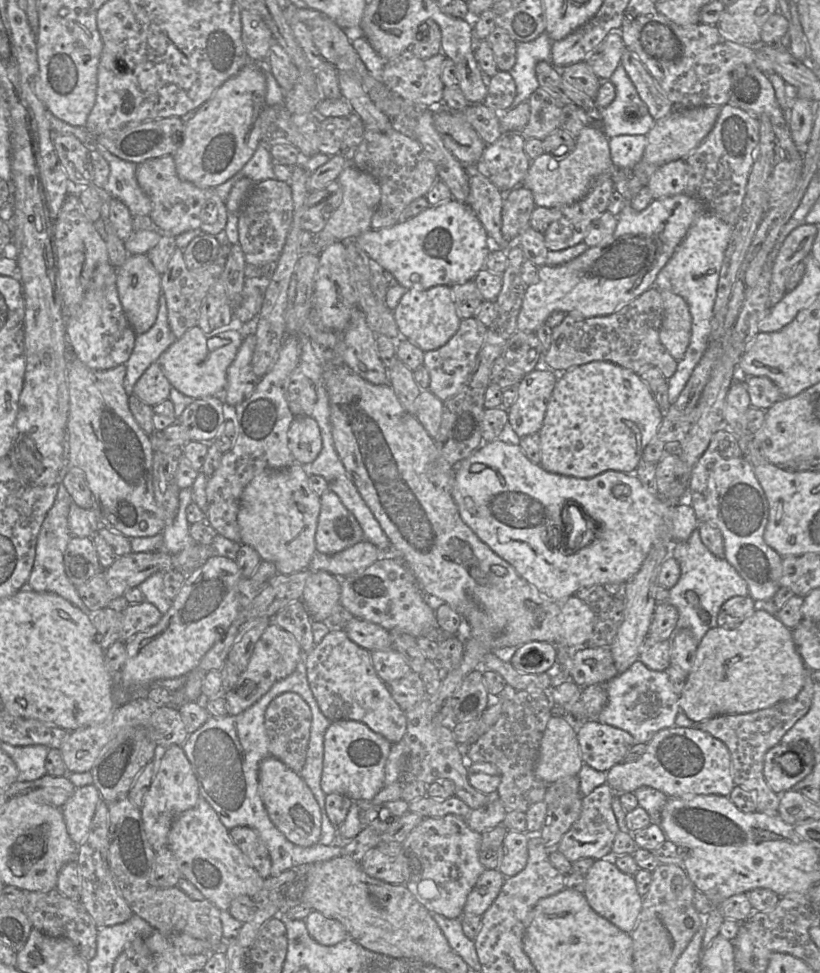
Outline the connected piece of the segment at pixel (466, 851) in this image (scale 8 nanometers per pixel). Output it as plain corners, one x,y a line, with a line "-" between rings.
455,814
424,818
402,843
412,867
412,874
405,886
429,912
438,913
449,919
461,919
467,897
485,870
479,860
481,842
482,834
473,831
465,819

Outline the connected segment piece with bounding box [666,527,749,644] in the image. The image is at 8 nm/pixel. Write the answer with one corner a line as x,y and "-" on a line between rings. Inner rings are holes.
698,527
686,541
674,542
670,555
677,560
681,574
678,582
669,589
669,598
666,602
678,610
679,618
676,631
689,629
699,644
709,629
718,626
717,616
721,606
734,596
748,596
748,586
726,559
718,558
708,550
701,540
-
688,591
693,591
697,595
699,607
709,614
708,621
704,621
698,608
687,600
686,593

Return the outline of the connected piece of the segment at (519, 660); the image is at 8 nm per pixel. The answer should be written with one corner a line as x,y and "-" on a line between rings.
527,642
510,653
510,663
520,673
541,674
557,660
558,648
549,642

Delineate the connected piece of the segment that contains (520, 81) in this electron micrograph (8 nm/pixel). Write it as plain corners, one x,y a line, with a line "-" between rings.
547,33
529,42
517,43
516,62
509,71
516,84
516,97
510,108
528,101
540,87
535,67
540,61
552,63
552,40

